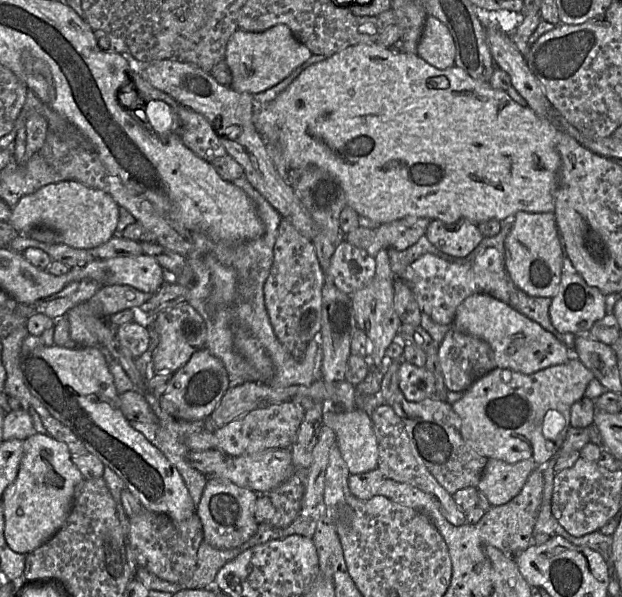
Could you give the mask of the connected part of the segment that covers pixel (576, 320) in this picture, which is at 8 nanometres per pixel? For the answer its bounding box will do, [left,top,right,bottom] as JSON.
[549,270,606,334]

